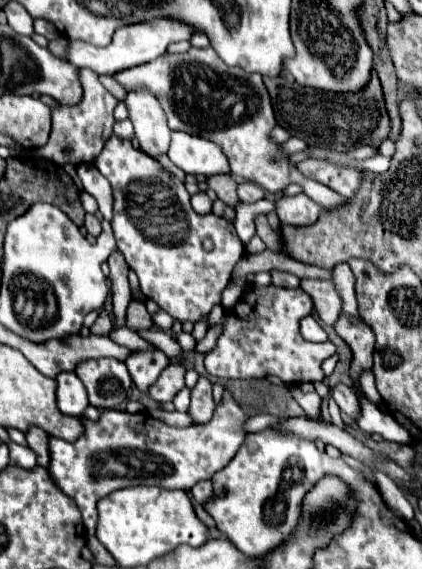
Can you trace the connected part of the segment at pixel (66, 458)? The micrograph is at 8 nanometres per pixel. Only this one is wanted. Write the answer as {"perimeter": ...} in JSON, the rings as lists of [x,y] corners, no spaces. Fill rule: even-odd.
{"perimeter":[[[224,393],[224,401],[216,409],[212,421],[184,429],[170,427],[152,419],[148,413],[130,415],[114,409],[102,411],[96,421],[80,415],[80,421],[84,433],[74,443],[50,437],[48,475],[58,489],[78,505],[88,535],[96,533],[96,503],[108,493],[134,485],[158,485],[182,491],[192,489],[194,483],[210,479],[216,471],[224,469],[246,437],[242,431],[246,413],[230,399],[230,393]]]}

